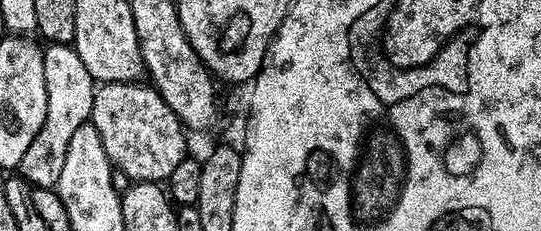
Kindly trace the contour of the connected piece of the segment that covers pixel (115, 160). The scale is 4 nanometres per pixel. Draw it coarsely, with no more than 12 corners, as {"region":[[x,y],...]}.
{"region":[[99,83],[89,123],[131,182],[169,181],[187,133],[149,83]]}

